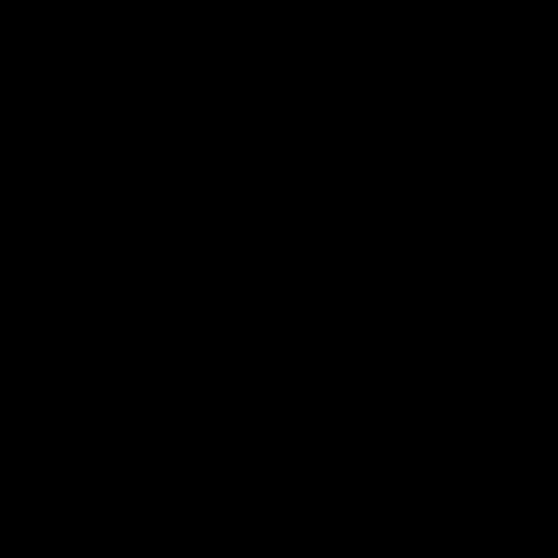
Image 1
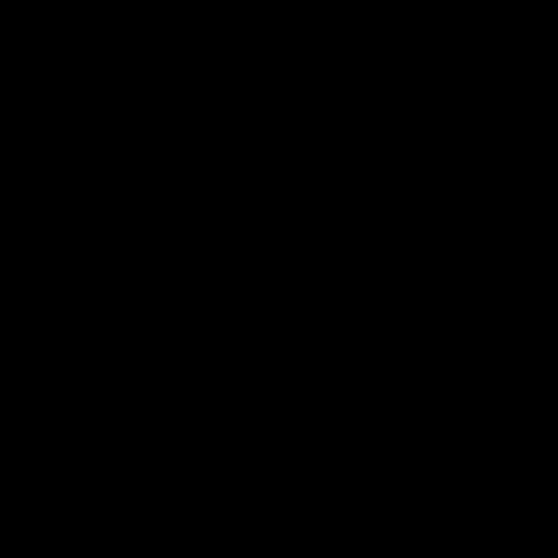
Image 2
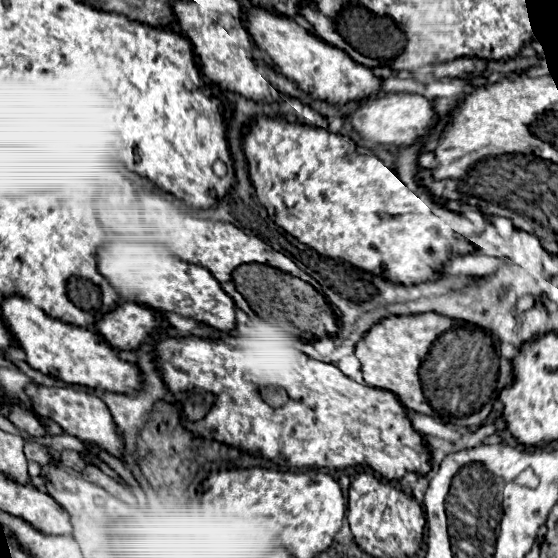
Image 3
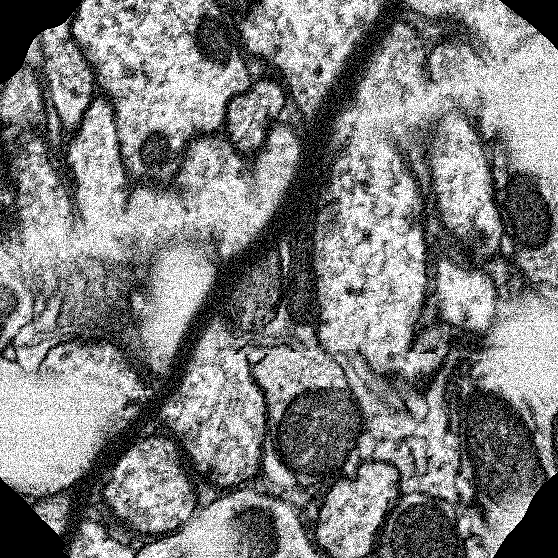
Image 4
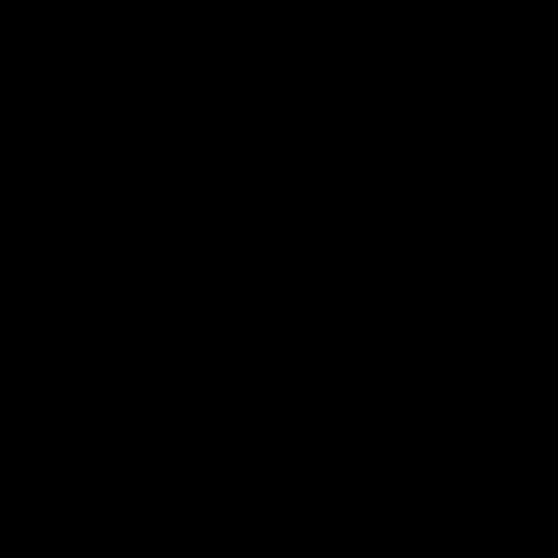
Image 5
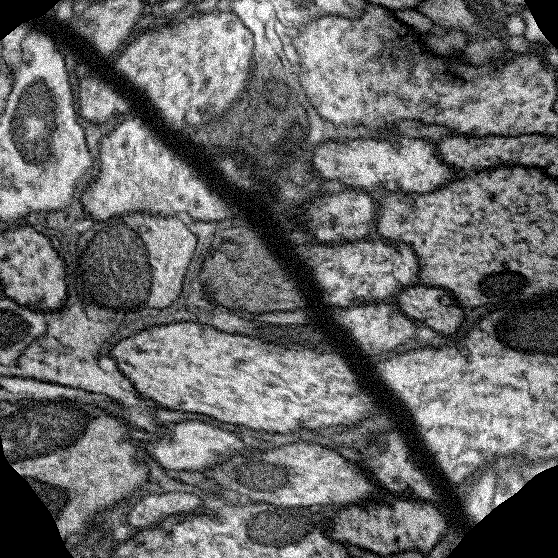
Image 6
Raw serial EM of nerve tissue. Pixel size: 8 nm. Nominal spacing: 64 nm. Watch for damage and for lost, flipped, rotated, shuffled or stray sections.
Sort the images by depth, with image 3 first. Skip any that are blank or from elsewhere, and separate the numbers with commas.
3, 4, 6

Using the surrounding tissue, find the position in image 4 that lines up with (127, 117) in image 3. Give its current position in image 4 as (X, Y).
(323, 55)

